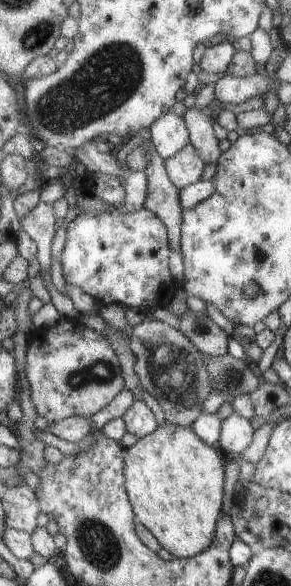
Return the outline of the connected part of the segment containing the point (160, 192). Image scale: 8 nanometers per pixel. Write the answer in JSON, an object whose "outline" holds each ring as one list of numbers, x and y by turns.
{"outline":[[151,138,144,144,146,148,152,150,152,160,145,171,148,174,150,196,154,196,146,200,146,208,167,223,171,250,182,252,181,238,185,210,180,202,181,190,172,182,168,174,166,159,160,156]]}

